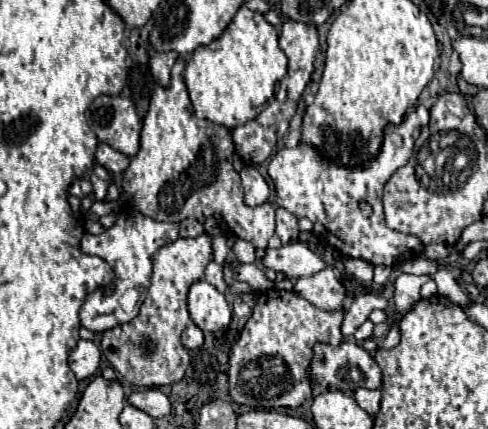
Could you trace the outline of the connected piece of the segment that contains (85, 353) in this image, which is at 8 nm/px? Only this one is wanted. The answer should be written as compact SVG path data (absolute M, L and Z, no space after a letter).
M79 340L75 350L69 354L69 366L77 376L77 380L91 378L97 372L99 362L101 362L101 352L89 340Z

